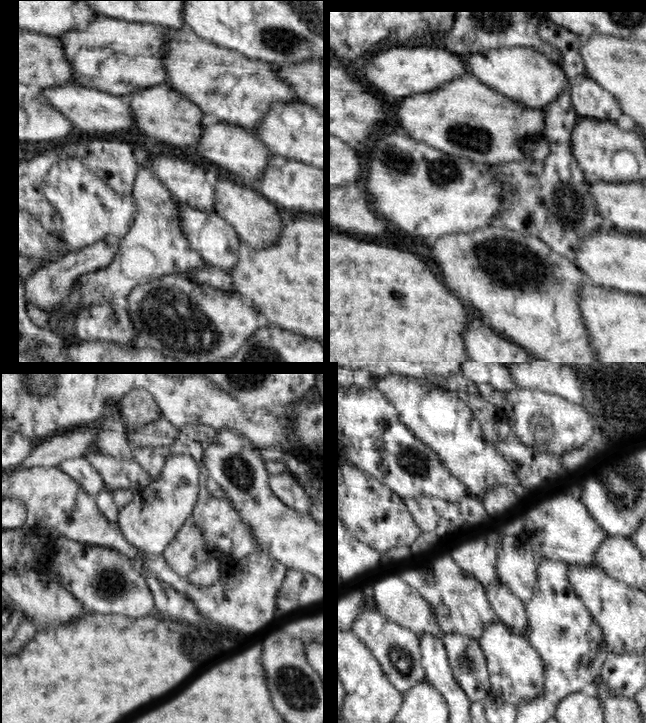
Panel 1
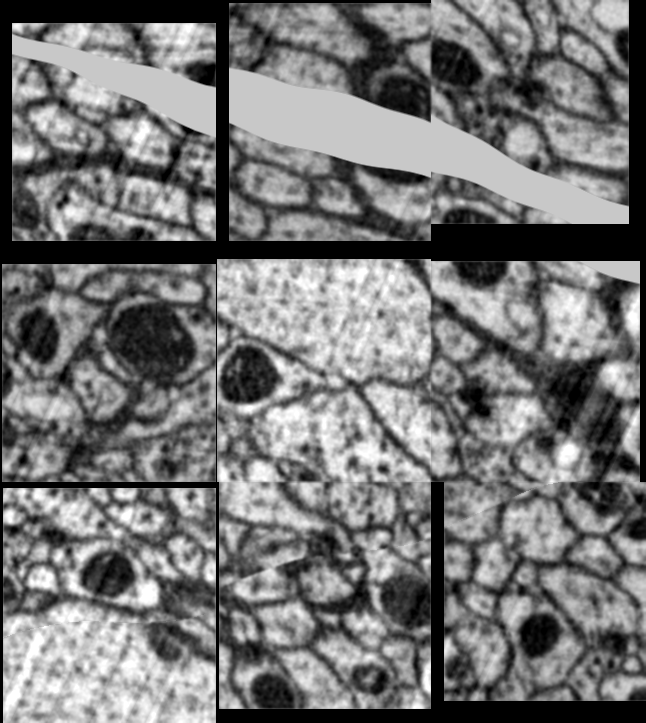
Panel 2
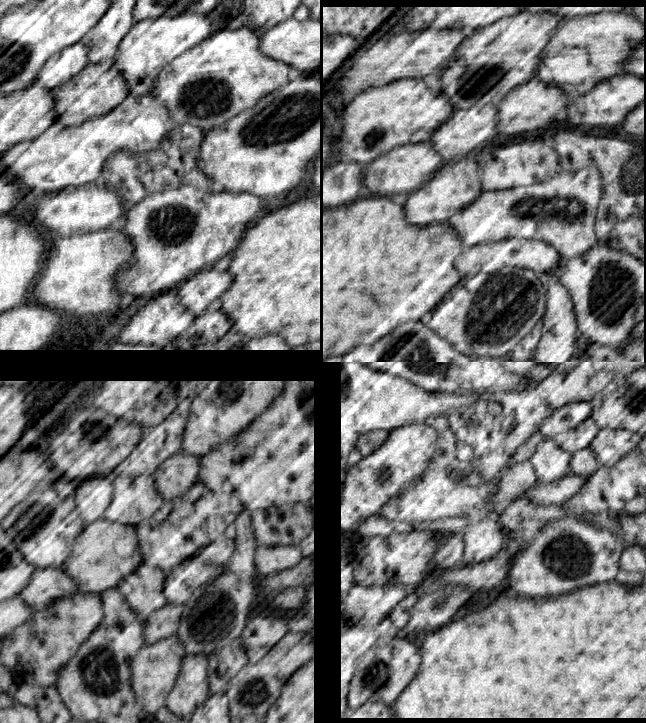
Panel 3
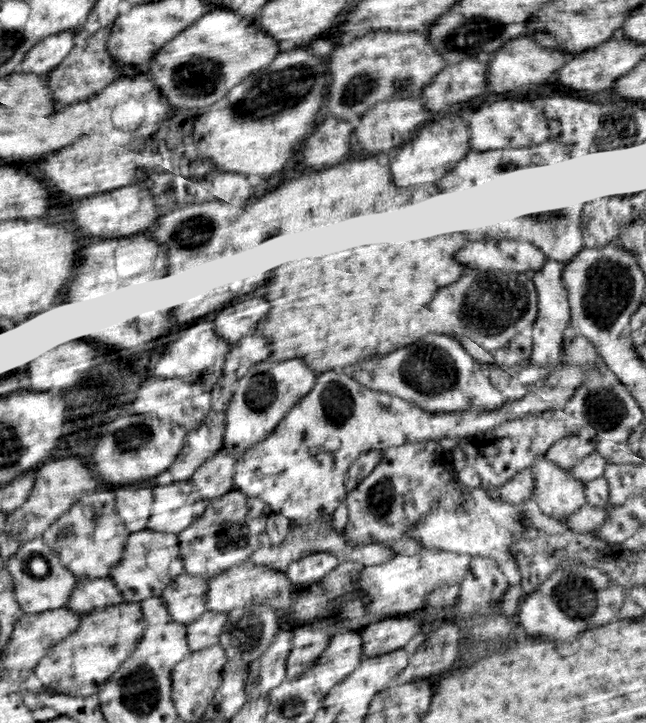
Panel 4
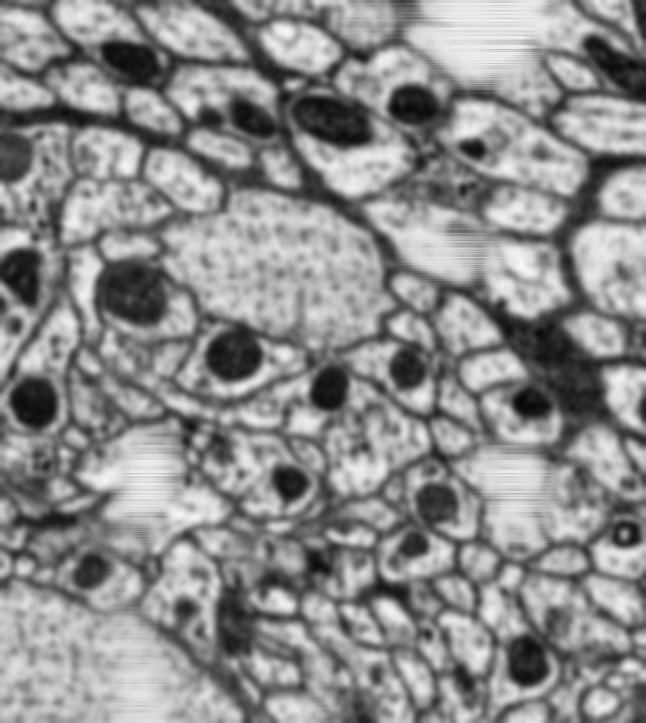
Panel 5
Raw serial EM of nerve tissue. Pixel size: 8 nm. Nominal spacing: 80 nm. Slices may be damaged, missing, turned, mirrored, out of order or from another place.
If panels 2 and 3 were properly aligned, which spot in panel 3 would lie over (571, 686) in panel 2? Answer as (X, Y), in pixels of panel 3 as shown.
(61, 721)

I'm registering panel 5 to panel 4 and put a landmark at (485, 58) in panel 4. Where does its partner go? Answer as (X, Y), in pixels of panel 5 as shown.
(135, 90)

